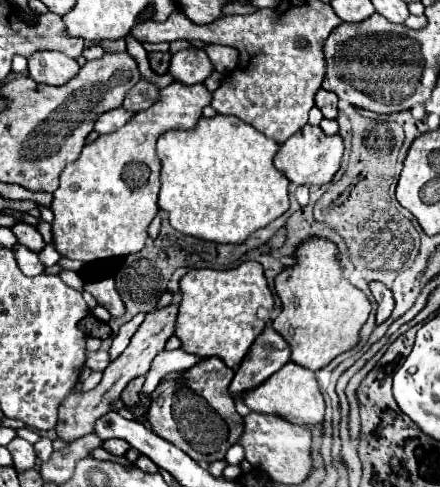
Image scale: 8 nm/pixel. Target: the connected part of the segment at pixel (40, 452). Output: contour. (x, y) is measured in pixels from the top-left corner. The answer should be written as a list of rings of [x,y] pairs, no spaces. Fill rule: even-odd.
[[[41,438],[37,444],[35,444],[35,450],[37,450],[37,456],[41,462],[47,462],[53,454],[53,444],[49,438]]]

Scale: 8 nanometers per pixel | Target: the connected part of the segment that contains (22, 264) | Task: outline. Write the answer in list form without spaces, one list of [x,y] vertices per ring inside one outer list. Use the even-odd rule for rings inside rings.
[[[17,244],[15,246],[15,256],[17,256],[17,262],[19,262],[19,268],[25,276],[39,276],[43,274],[45,270],[45,264],[39,260],[39,254],[27,250],[25,246]]]

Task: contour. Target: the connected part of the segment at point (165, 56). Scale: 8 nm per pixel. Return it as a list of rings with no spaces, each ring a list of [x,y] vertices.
[[[153,52],[153,54],[149,54],[149,66],[159,76],[169,70],[169,60],[171,60],[169,52]]]

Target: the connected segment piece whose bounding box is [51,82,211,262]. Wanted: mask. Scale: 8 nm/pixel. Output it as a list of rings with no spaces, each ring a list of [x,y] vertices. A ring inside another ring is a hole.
[[[173,82],[167,88],[163,88],[163,94],[159,102],[131,118],[131,122],[111,134],[101,134],[95,142],[87,144],[81,152],[81,156],[67,164],[61,172],[61,184],[57,192],[53,194],[51,210],[55,214],[53,222],[53,238],[55,248],[61,256],[71,260],[83,260],[83,262],[95,262],[95,260],[107,260],[115,256],[127,256],[133,252],[139,252],[145,246],[147,226],[157,214],[157,192],[159,192],[159,174],[161,174],[161,160],[157,156],[155,144],[157,138],[169,130],[191,130],[197,126],[199,118],[203,116],[203,108],[211,104],[211,92],[205,88],[205,84],[181,84]]]

